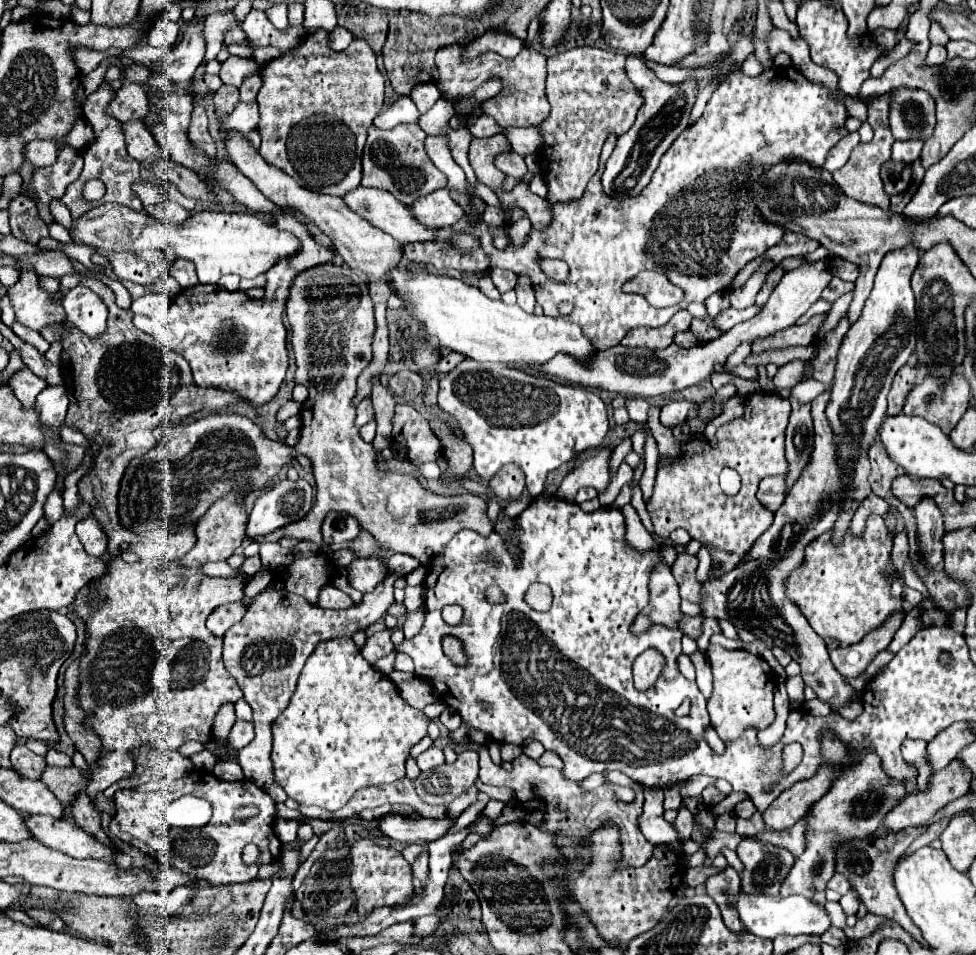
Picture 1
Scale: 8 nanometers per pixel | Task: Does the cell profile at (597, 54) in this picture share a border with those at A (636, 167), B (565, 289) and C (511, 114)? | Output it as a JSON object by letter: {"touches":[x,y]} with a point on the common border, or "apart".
{"A":{"touches":[635,92]},"B":{"touches":[592,176]},"C":{"touches":[545,92]}}

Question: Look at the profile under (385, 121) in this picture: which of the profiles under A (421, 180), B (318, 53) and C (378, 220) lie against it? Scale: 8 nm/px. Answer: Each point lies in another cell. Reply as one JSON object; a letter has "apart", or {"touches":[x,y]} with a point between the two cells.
{"A":{"touches":[395,125]},"B":{"touches":[377,115]},"C":"apart"}

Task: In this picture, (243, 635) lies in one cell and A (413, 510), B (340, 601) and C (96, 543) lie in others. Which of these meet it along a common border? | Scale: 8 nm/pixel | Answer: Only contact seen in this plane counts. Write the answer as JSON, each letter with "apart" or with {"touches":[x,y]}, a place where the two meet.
{"A":{"touches":[404,553]},"B":{"touches":[334,608]},"C":"apart"}

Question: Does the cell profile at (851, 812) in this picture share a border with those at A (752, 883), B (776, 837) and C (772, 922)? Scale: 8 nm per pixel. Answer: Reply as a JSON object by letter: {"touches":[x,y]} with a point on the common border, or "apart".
{"A":{"touches":[786,876]},"B":{"touches":[806,837]},"C":{"touches":[796,894]}}

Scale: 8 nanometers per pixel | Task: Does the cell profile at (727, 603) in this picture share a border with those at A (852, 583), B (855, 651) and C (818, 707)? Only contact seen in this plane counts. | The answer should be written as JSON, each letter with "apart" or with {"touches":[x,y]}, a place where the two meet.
{"A":{"touches":[795,601]},"B":{"touches":[836,669]},"C":{"touches":[826,703]}}

